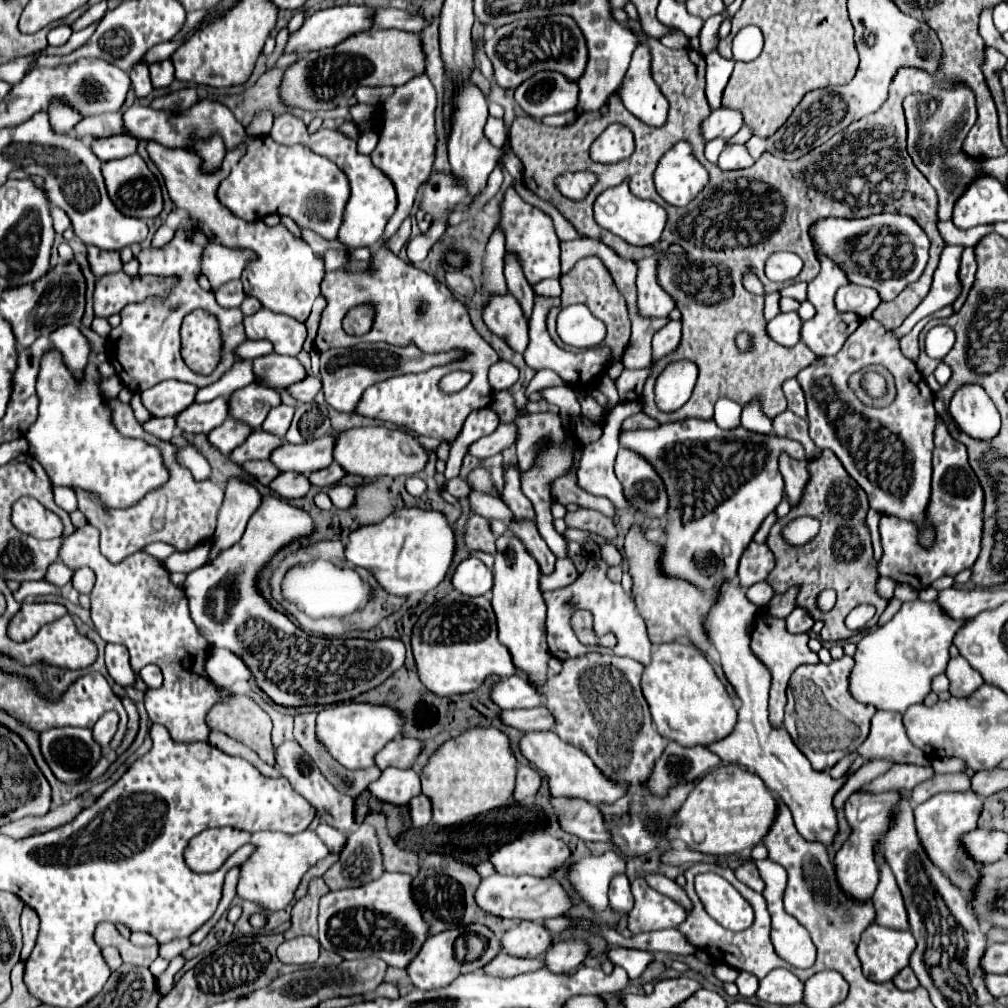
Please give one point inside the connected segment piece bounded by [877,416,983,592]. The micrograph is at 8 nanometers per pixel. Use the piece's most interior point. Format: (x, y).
(955, 511)

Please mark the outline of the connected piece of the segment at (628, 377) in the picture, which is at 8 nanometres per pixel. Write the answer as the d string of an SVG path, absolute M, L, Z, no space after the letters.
M623 370L619 380L615 380L615 386L619 390L621 402L625 400L639 400L641 398L641 390L643 390L643 382L647 378L649 370Z

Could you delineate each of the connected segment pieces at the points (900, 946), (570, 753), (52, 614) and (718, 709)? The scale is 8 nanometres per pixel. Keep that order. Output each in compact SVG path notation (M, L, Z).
M871 924L857 946L857 956L863 966L863 974L873 982L887 982L899 970L909 964L909 956L915 950L913 934L891 930L879 924Z
M553 730L525 732L519 740L519 752L529 764L533 764L543 774L543 778L549 784L551 796L583 798L591 804L601 804L601 802L615 802L625 792L623 784L613 784L611 780L607 780L595 768L595 764L591 762L591 758L585 752L581 752L579 748L573 748L571 744L563 742Z
M23 602L21 610L11 618L7 626L7 634L15 642L29 640L43 624L53 622L67 614L67 608L61 604L47 604L47 602Z
M669 642L655 648L651 664L645 666L641 690L659 734L683 746L705 746L717 742L725 738L737 722L733 700L727 694L723 682L717 678L705 656L693 646Z

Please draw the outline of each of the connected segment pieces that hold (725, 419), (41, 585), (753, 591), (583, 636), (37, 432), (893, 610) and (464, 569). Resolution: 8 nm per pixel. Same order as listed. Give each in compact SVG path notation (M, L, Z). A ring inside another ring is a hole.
M721 398L715 404L715 422L723 428L723 430L731 430L741 426L741 406L735 404L733 400Z
M35 580L35 582L23 582L19 586L19 590L13 592L15 600L17 602L23 602L27 596L37 596L37 594L51 594L53 592L53 586L45 580Z
M757 582L757 584L753 584L749 590L747 590L747 598L753 602L753 604L757 604L757 606L765 606L771 598L773 598L773 590L771 590L771 586L767 584L767 582Z
M577 610L571 616L571 626L577 638L585 645L598 644L598 640L605 640L604 637L596 636L593 630L593 616L587 610Z
M57 350L45 354L41 360L41 372L37 378L37 396L41 400L39 418L27 430L25 438L29 442L31 456L45 468L47 476L51 478L53 484L79 486L87 492L93 492L99 496L99 502L105 508L127 508L131 504L137 504L149 490L165 484L167 468L163 466L161 454L155 446L147 444L145 440L123 438L115 430L115 426L111 424L111 412L107 408L107 402L101 398L101 392L97 388L99 372L95 374L95 390L93 390L93 372L97 372L97 366L89 364L85 370L85 380L75 382L71 378L71 372L65 368L61 354Z
M892 598L882 615L880 616L877 625L882 626L887 623L901 608L902 602L897 598Z
M467 558L455 568L451 582L461 594L483 596L493 586L493 572L479 558Z

